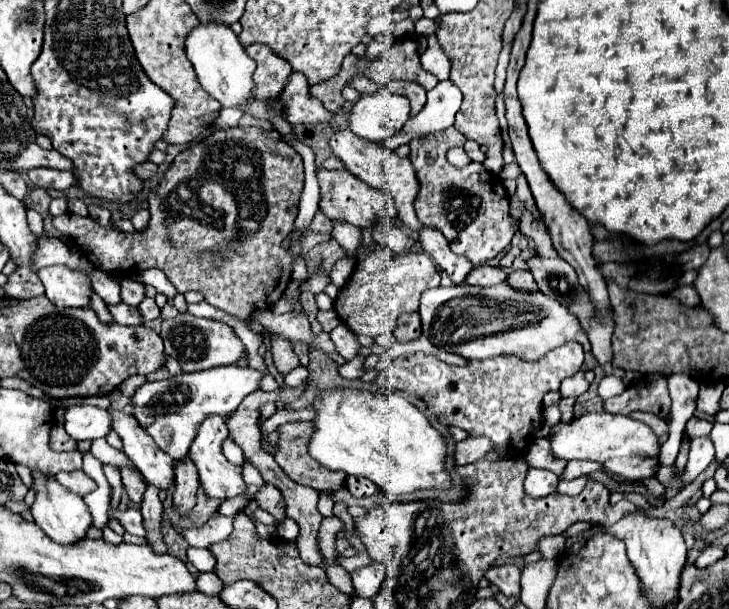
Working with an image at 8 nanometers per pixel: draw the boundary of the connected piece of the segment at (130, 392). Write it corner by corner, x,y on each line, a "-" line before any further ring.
130,376
126,382
120,384
120,392
122,392
124,396
132,398
142,384
146,384
146,376

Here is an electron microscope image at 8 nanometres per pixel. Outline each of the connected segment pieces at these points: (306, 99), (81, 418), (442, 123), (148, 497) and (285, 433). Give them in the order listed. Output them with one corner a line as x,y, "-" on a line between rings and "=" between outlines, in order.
292,72
292,78
288,78
288,86
280,98
284,98
284,106
288,106
284,114
288,114
288,122
292,124
324,122
332,116
322,102
310,94
306,76
300,72
=
80,404
66,410
66,432
74,440
96,440
106,438
108,430
112,430
110,414
104,408
=
450,80
438,82
432,90
428,90
428,102
424,104
424,108
408,120
400,134
388,138
384,146
396,150
398,146
408,144
412,138
424,138
448,130
450,126
454,126
454,116
460,108
460,102
462,92
=
146,483
146,491
142,498
142,516
144,516
144,528
146,528
146,540
152,546
154,552
166,552
166,546
162,542
160,534
160,516
162,516
162,502
158,498
159,490
=
297,421
286,422
278,428
280,432
280,440
278,440
278,448
276,448
276,462
278,466
294,480
300,482
304,486
310,486
318,492
336,492
342,490
346,484
346,474
344,472
332,472
328,468
322,468
316,460
310,458
308,454
308,442
313,434
313,421

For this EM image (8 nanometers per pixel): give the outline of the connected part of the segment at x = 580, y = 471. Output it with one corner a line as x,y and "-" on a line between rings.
572,460
566,464
564,472
560,474
562,480
574,480
578,476
584,476
584,474
592,474
594,470
602,470
600,464
596,462
588,462
588,460

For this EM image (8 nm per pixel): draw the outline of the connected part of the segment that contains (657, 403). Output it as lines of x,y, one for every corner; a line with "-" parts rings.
646,374
636,386
632,384
622,394
604,400
604,410
622,416
632,410
642,410
666,418
671,408
666,380
664,374

